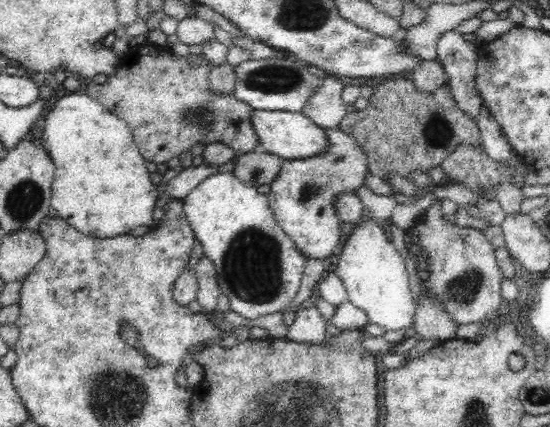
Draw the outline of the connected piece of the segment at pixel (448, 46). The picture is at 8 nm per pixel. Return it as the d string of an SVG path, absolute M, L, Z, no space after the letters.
M455 29L445 31L437 41L437 57L443 64L458 109L476 121L483 105L475 86L478 52L475 42L468 42L462 36Z

